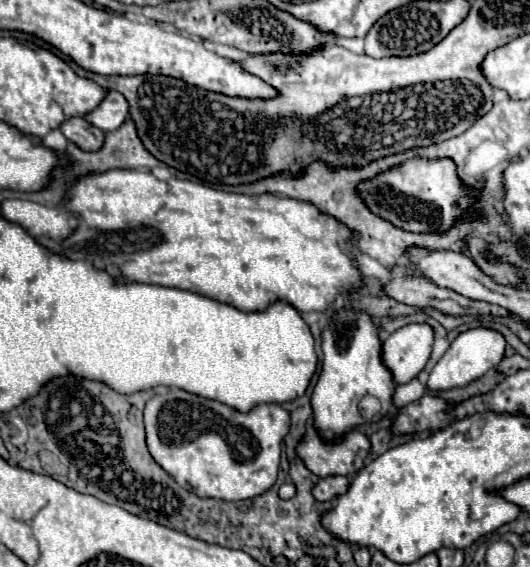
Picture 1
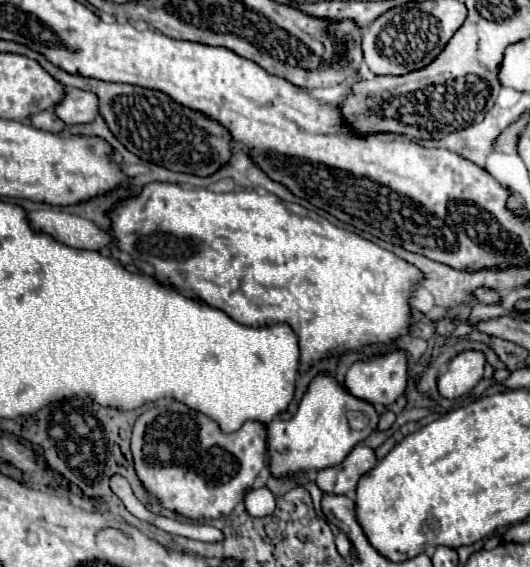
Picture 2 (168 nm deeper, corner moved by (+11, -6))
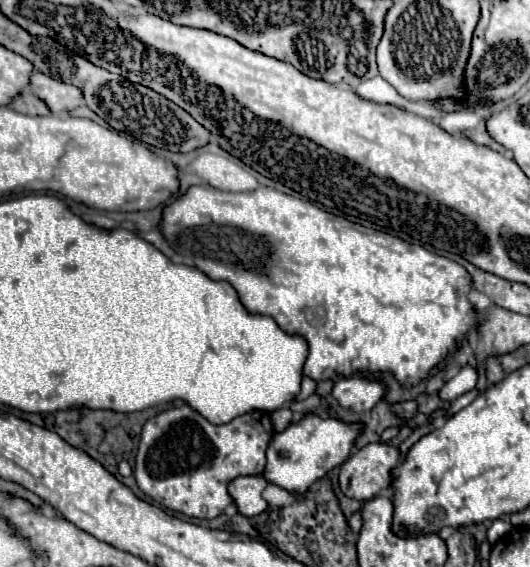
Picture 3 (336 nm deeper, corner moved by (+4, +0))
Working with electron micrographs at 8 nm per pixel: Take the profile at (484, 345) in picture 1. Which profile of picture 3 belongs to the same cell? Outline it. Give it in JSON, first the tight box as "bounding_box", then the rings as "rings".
{"bounding_box":[438,366,478,402],"rings":[[[464,366],[450,382],[446,382],[446,384],[442,386],[442,390],[438,392],[438,396],[440,396],[440,400],[444,400],[444,402],[452,402],[452,400],[456,400],[458,396],[470,392],[470,390],[476,386],[476,380],[478,380],[476,370],[474,370],[472,366]]]}

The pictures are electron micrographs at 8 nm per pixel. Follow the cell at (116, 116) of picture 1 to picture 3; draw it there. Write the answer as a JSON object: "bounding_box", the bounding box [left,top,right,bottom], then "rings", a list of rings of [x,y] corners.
{"bounding_box":[28,70,82,114],"rings":[[[34,70],[28,86],[48,106],[48,110],[52,114],[58,114],[64,110],[70,112],[82,104],[82,92],[76,86],[64,84],[62,80],[54,80],[50,76],[44,76],[42,72]]]}

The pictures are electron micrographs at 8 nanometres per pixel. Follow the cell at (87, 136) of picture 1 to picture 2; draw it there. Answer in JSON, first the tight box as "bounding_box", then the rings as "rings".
{"bounding_box":[31,110,67,134],"rings":[[[45,110],[41,114],[35,114],[31,116],[31,124],[39,130],[45,130],[45,132],[53,132],[53,134],[61,134],[67,130],[65,122],[61,122],[57,118],[57,114],[53,114],[53,110]]]}

